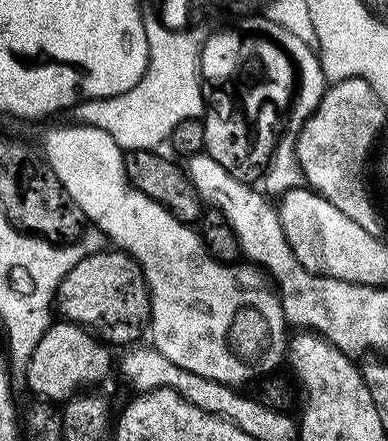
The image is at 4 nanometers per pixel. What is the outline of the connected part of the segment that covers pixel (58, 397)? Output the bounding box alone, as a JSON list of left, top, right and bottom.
[23,320,114,404]

